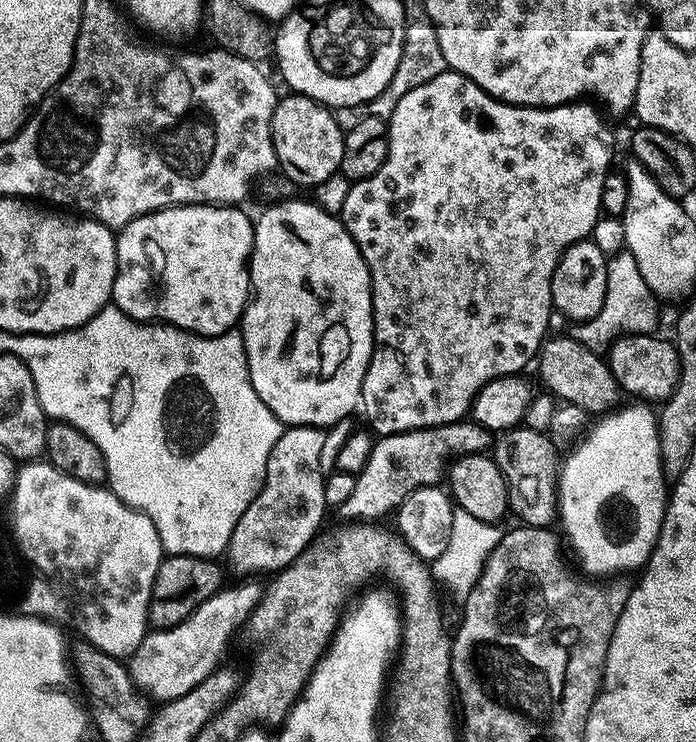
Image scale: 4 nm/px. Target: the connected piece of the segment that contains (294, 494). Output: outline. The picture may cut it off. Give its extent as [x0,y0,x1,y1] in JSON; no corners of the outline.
[226,426,325,574]

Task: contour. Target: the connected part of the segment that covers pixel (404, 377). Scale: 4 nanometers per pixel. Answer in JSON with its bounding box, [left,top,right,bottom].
[338,70,613,437]

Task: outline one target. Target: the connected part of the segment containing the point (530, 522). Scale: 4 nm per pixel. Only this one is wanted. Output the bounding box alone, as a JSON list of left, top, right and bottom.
[490,426,558,528]

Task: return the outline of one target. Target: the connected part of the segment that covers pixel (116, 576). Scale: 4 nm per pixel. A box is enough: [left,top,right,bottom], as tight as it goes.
[10,462,165,658]

